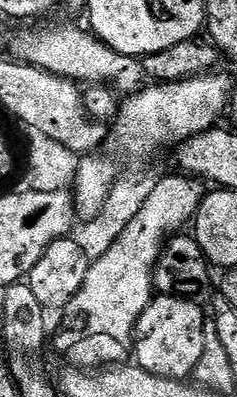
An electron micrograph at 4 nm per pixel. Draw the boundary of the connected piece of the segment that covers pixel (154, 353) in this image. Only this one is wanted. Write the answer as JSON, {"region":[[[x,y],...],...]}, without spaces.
{"region":[[[154,296],[143,315],[139,315],[137,330],[131,338],[131,350],[140,369],[172,381],[192,378],[203,355],[203,327],[207,320],[206,310],[204,313],[197,305],[200,304],[188,297]]]}

